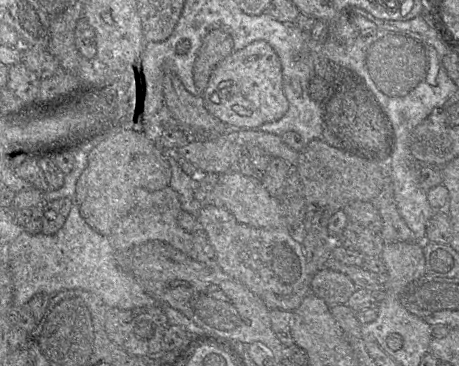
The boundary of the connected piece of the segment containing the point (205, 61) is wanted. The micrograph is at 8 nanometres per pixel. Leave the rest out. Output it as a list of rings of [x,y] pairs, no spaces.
[[[218,28],[211,30],[204,38],[194,63],[194,82],[203,93],[216,67],[234,52],[232,36],[225,30]]]

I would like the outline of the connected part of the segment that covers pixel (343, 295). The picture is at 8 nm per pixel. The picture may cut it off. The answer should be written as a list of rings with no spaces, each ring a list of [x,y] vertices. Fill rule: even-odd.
[[[322,268],[311,277],[311,293],[329,306],[347,304],[357,286],[345,274]]]

